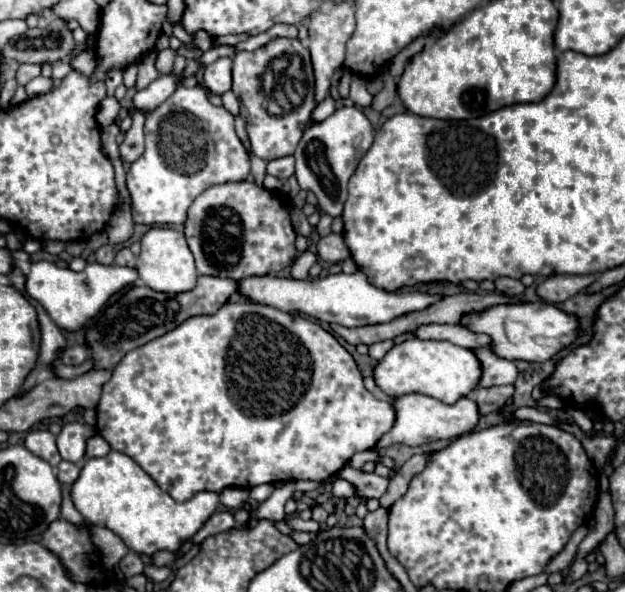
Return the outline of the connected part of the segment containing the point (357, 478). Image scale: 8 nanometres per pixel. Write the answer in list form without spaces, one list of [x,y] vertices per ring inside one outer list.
[[[344,467],[340,473],[340,479],[346,479],[350,483],[356,485],[358,489],[358,495],[366,497],[366,499],[380,499],[386,489],[388,489],[388,479],[386,477],[380,477],[376,473],[364,473],[364,471],[358,471],[358,469],[352,469],[352,467]]]

